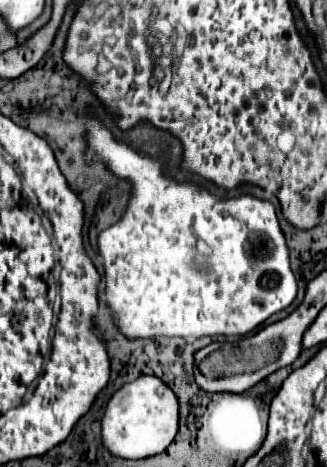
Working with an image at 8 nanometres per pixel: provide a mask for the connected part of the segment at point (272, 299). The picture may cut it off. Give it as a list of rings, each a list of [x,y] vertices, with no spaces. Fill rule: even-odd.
[[[88,111],[80,115],[80,121],[90,129],[88,143],[96,157],[118,177],[132,181],[130,209],[122,221],[98,239],[106,271],[106,301],[116,315],[130,315],[114,317],[120,333],[130,339],[160,335],[184,337],[188,343],[204,335],[246,335],[294,301],[298,285],[290,269],[286,239],[270,201],[252,195],[240,195],[240,201],[218,199],[194,183],[176,183],[162,175],[162,161],[116,141]]]

